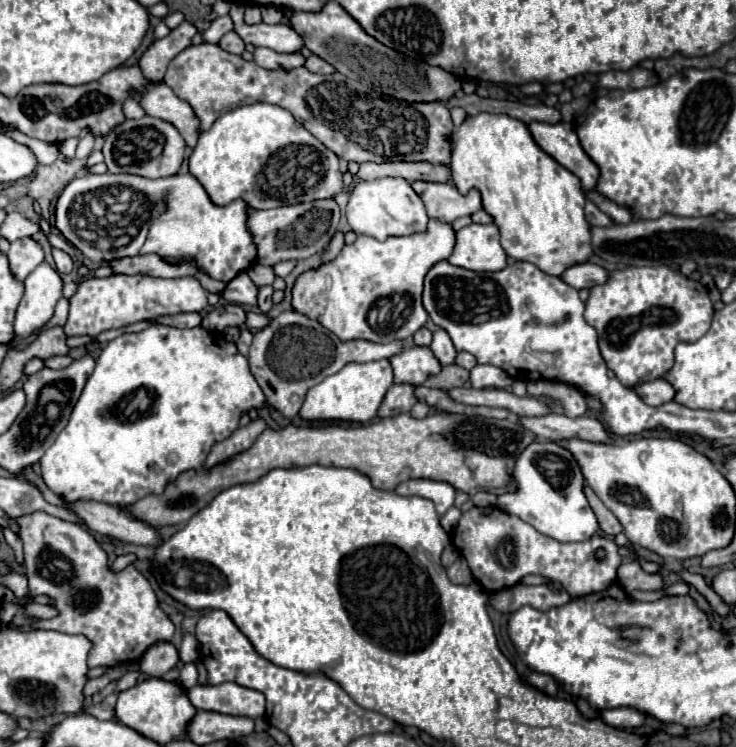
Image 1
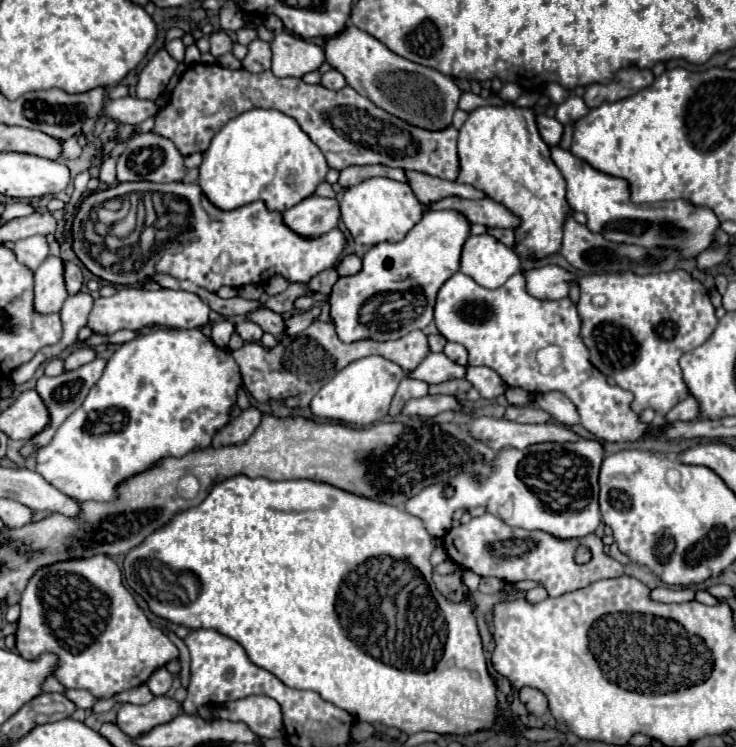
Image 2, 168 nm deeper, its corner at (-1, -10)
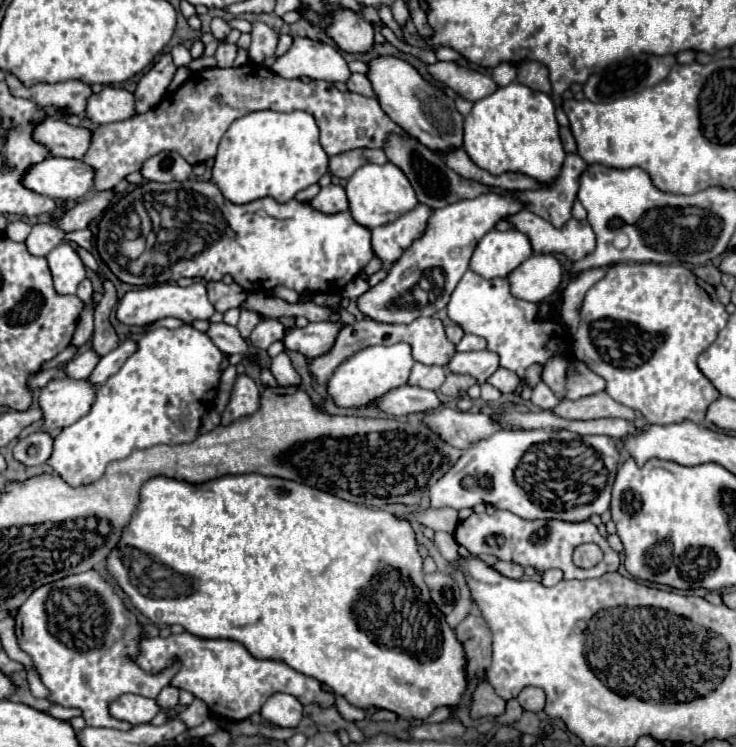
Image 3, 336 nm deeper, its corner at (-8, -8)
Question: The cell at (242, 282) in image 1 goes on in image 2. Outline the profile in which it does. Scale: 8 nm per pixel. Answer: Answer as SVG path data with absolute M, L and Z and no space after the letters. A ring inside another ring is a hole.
M256 310L252 314L248 314L248 320L256 322L264 332L270 332L278 342L282 342L286 338L286 326L280 314L274 314L270 310Z

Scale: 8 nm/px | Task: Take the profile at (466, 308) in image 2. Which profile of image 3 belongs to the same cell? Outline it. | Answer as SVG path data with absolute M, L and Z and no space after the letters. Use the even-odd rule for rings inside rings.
M467 270L451 294L447 314L463 328L465 334L483 336L487 340L487 350L499 354L499 366L515 372L521 380L525 378L525 372L531 364L545 366L555 354L563 354L567 358L573 356L573 342L567 328L557 320L541 318L539 306L535 302L515 298L505 278L485 280L479 274ZM557 328L561 328L561 338Z

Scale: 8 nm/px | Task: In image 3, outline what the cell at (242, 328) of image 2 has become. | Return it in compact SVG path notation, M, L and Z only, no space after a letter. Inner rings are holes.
M267 318L267 320L261 320L261 322L253 328L249 340L251 340L251 346L253 346L253 348L257 348L257 350L267 350L275 340L281 340L281 338L283 338L283 332L285 332L285 326L283 326L279 320Z

